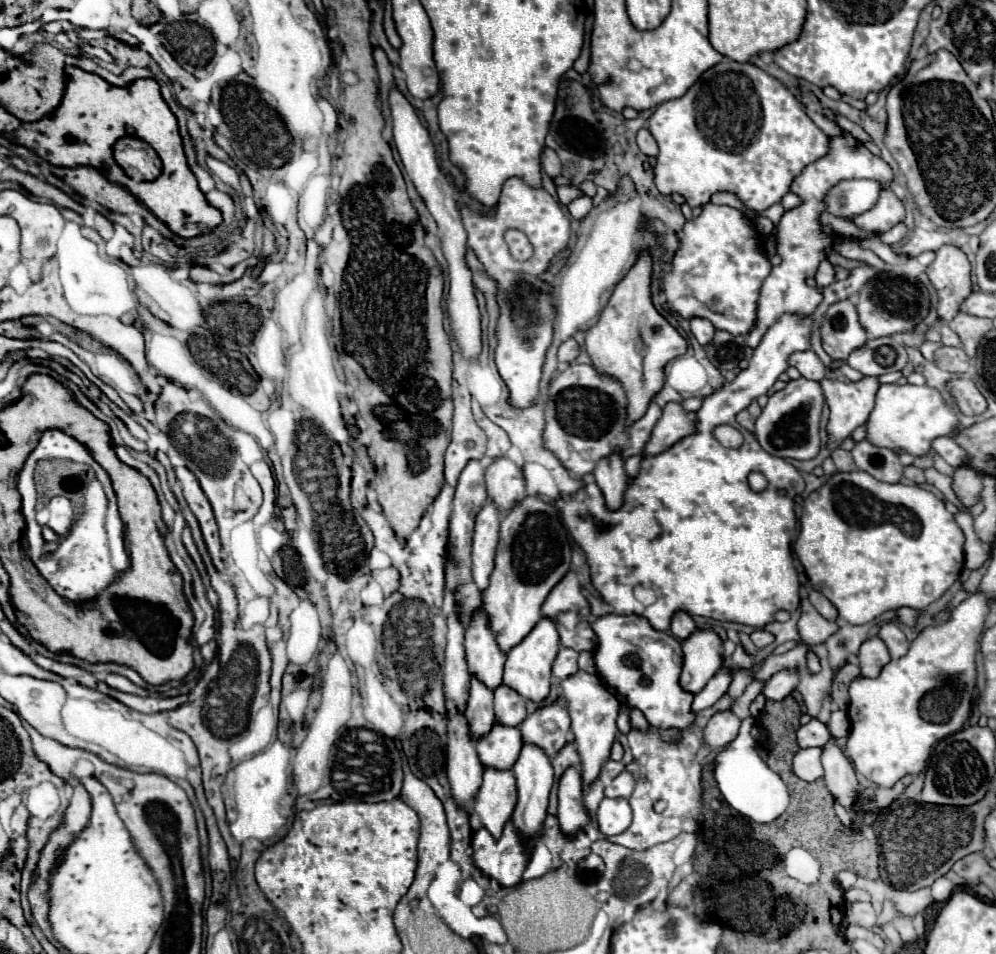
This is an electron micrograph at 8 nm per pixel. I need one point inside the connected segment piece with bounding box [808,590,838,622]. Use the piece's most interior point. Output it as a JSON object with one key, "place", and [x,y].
{"place":[821,603]}

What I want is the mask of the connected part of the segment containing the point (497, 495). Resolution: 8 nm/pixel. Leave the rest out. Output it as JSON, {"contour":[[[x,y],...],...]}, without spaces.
{"contour":[[[496,458],[486,470],[486,490],[500,512],[510,510],[514,502],[526,498],[522,470],[508,458]]]}

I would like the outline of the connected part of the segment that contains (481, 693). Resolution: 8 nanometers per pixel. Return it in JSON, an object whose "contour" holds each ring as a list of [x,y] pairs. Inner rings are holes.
{"contour":[[[472,678],[472,688],[470,688],[470,698],[466,706],[466,720],[470,726],[470,736],[474,740],[484,738],[490,734],[492,724],[494,724],[494,694],[476,678]]]}

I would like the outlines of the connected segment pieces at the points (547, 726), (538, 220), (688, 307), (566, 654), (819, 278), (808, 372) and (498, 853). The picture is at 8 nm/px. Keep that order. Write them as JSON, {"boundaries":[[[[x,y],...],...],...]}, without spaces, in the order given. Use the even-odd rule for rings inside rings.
{"boundaries":[[[[556,702],[538,708],[518,728],[524,742],[542,748],[546,756],[554,758],[570,738],[570,716],[568,710]]],[[[520,178],[504,182],[498,206],[492,214],[476,216],[466,206],[462,208],[462,220],[468,232],[468,246],[474,248],[486,274],[498,282],[498,348],[496,366],[502,380],[510,388],[512,406],[526,408],[538,396],[538,382],[542,376],[544,352],[552,342],[552,318],[554,306],[550,298],[550,286],[538,276],[548,270],[550,260],[566,248],[570,238],[570,220],[562,214],[558,202],[544,188],[530,188]],[[504,230],[522,230],[534,246],[534,254],[526,262],[512,258],[508,244],[504,242]]],[[[706,204],[702,214],[686,222],[678,234],[680,248],[672,260],[672,270],[662,280],[672,310],[684,318],[708,318],[716,328],[734,336],[748,334],[756,322],[760,286],[772,268],[770,260],[760,254],[756,236],[756,228],[740,210]]],[[[560,648],[558,656],[554,660],[554,666],[552,666],[554,678],[564,680],[564,678],[568,678],[570,674],[576,674],[576,672],[578,672],[578,652],[570,650],[570,648]]],[[[824,260],[820,264],[820,268],[816,272],[816,284],[818,284],[818,288],[824,288],[824,286],[828,286],[828,284],[834,282],[834,270],[836,270],[836,266],[832,262],[828,262],[828,260]]],[[[810,350],[806,352],[794,352],[790,358],[788,358],[788,364],[798,368],[800,374],[808,380],[822,380],[824,378],[824,364],[818,360],[818,356]]],[[[512,822],[504,826],[500,840],[494,840],[486,828],[480,828],[472,836],[472,860],[474,866],[488,878],[494,878],[500,886],[516,886],[522,880],[522,872],[528,864],[524,840],[514,830]]]]}

